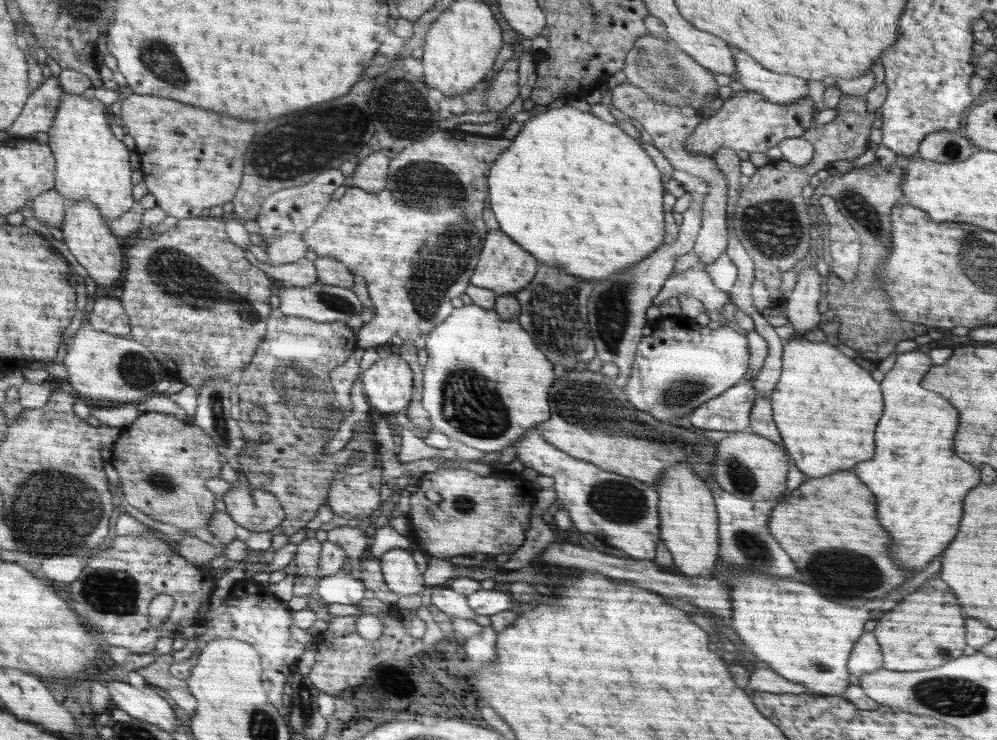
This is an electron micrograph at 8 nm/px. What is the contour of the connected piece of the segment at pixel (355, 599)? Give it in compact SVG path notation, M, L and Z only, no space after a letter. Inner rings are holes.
M342 570L338 574L321 577L315 588L315 594L327 605L358 605L364 598L364 591L365 586L360 579Z

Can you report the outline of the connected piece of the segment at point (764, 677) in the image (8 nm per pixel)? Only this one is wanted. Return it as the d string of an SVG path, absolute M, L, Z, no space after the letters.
M765 665L751 671L748 688L750 690L760 690L760 692L771 692L774 694L812 693L803 684L798 684L797 681L786 680L783 676L778 675Z

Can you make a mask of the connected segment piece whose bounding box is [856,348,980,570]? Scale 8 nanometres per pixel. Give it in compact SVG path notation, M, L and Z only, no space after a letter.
M916 348L897 355L892 370L884 376L880 384L884 394L884 416L876 426L876 456L856 466L856 476L878 498L880 524L890 532L894 540L890 548L892 558L910 570L926 566L934 556L948 548L958 532L964 498L972 488L980 484L980 472L954 454L958 410L944 396L920 388L920 380L932 368L930 356L922 354L922 350L924 348Z

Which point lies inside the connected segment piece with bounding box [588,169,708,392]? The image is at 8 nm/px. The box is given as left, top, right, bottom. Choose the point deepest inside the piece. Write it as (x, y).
(617, 314)

